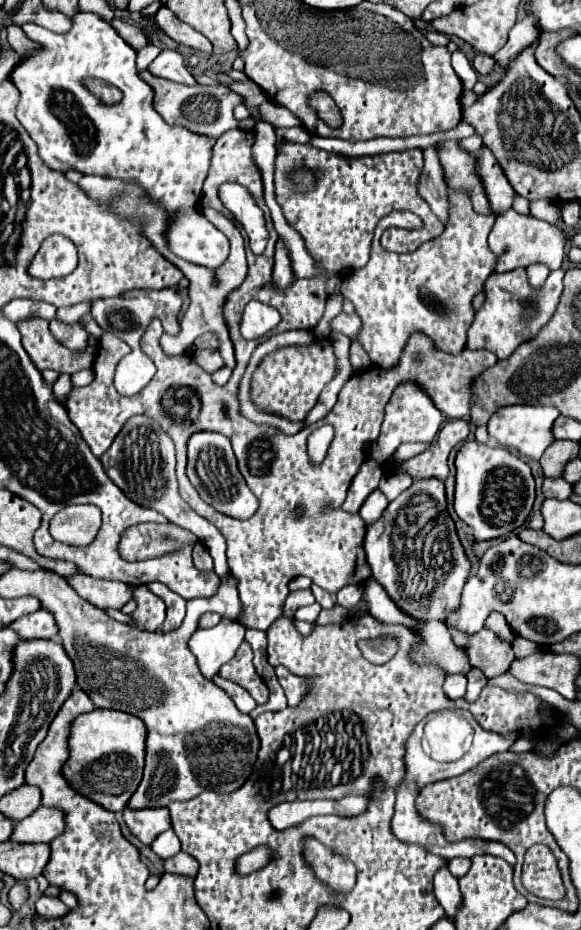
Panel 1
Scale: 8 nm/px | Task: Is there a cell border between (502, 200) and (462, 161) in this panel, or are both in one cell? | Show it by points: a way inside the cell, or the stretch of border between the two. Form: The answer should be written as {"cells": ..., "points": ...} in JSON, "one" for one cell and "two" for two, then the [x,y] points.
{"cells":"two","points":[[478,156],[478,173],[483,179],[484,188],[487,189],[487,197],[488,200],[491,201],[491,207],[492,210],[495,212],[495,215]]}

